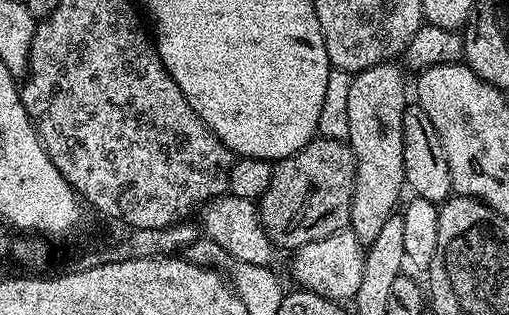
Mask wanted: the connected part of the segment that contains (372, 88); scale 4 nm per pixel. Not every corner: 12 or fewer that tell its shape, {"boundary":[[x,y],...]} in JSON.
{"boundary":[[403,70],[353,74],[356,159],[348,227],[367,247],[395,216],[404,175]]}

